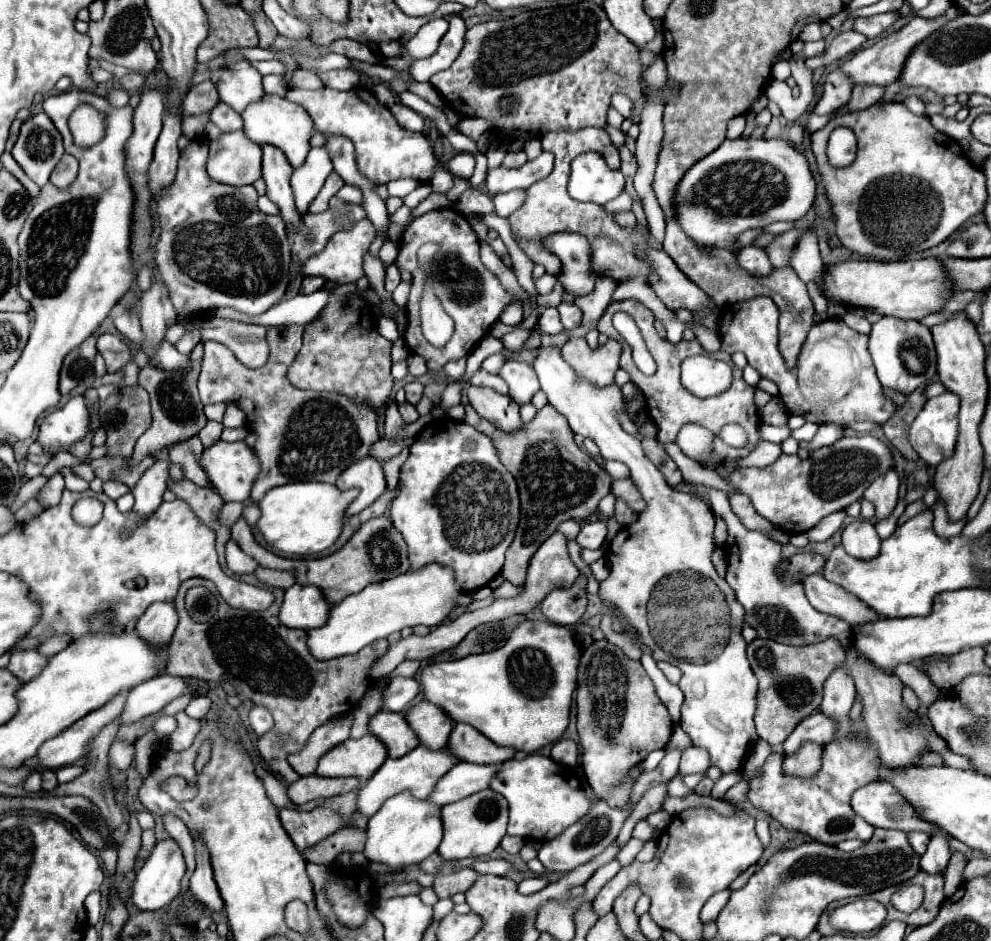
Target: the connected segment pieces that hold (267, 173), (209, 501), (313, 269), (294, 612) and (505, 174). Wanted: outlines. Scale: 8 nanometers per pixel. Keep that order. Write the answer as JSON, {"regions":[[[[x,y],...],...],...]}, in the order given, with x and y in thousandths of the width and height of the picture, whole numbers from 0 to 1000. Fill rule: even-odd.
{"regions":[[[[265,153],[265,191],[269,196],[269,208],[284,221],[284,230],[290,240],[296,240],[302,244],[302,249],[310,249],[310,242],[306,240],[304,227],[298,223],[296,202],[294,202],[294,185],[296,179],[292,170],[288,168],[286,159],[273,153]]],[[[173,506],[169,508],[169,519],[183,531],[189,531],[193,542],[205,553],[205,557],[209,557],[211,561],[215,561],[218,567],[218,584],[221,587],[221,597],[223,601],[229,601],[227,599],[227,578],[231,576],[233,572],[233,563],[229,559],[225,559],[219,548],[221,548],[221,542],[225,538],[225,531],[221,525],[217,525],[215,521],[211,519],[205,519],[205,516],[199,516],[187,508],[183,510],[175,510]]],[[[368,232],[360,236],[354,244],[344,244],[336,249],[330,257],[330,261],[324,266],[324,270],[318,270],[310,274],[304,281],[304,291],[306,293],[322,293],[326,291],[330,298],[344,298],[344,300],[360,300],[366,293],[366,270],[372,266],[374,257],[378,253],[378,242],[376,238]]],[[[296,621],[288,629],[282,659],[292,667],[316,670],[330,661],[332,650],[334,650],[334,642],[320,623]]],[[[548,162],[540,170],[530,172],[526,179],[502,176],[497,181],[491,181],[489,196],[491,196],[493,206],[499,208],[499,206],[522,202],[522,200],[534,200],[542,191],[554,187],[556,181],[558,181],[558,164]]]]}

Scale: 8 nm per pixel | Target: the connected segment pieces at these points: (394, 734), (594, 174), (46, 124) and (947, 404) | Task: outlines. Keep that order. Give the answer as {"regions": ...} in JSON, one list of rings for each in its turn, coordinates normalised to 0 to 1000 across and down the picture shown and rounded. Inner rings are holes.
{"regions":[[[[384,755],[372,765],[372,778],[384,784],[393,797],[393,806],[403,806],[423,793],[421,780],[413,774],[405,757]]],[[[590,162],[576,174],[574,206],[584,215],[610,217],[629,204],[629,185],[617,181],[602,162]]],[[[45,119],[23,130],[19,149],[13,155],[13,168],[37,198],[49,193],[49,185],[64,162],[64,147]]],[[[954,417],[950,421],[937,423],[935,429],[931,431],[931,436],[921,446],[921,451],[917,455],[917,468],[919,468],[919,474],[923,476],[923,480],[927,482],[927,487],[935,495],[946,495],[952,489],[960,487],[960,482],[964,480],[966,440],[968,440],[968,423],[964,423],[964,419],[960,419],[960,417]]]]}

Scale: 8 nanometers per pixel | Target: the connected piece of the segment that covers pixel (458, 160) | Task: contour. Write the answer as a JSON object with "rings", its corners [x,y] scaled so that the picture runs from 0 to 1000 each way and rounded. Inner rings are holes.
{"rings":[[[465,162],[459,168],[455,168],[453,172],[449,172],[447,179],[461,189],[473,191],[477,187],[477,181],[479,181],[479,166],[473,162]]]}

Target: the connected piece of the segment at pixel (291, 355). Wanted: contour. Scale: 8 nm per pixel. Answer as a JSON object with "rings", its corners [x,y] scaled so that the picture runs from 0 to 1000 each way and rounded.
{"rings":[[[273,346],[269,349],[269,363],[273,370],[271,383],[267,389],[253,393],[247,387],[243,387],[237,376],[221,366],[221,363],[205,363],[207,368],[207,378],[205,378],[205,391],[201,399],[201,421],[205,430],[218,427],[235,427],[239,429],[247,440],[249,448],[253,448],[253,457],[259,459],[259,470],[257,470],[257,482],[261,485],[261,491],[265,495],[265,502],[261,504],[253,529],[263,531],[269,521],[292,514],[292,512],[332,512],[338,514],[342,504],[354,495],[354,491],[360,491],[362,487],[370,485],[374,474],[382,468],[382,457],[380,457],[380,438],[378,434],[364,431],[356,423],[346,421],[346,419],[336,419],[336,417],[308,417],[300,414],[290,406],[290,391],[298,383],[300,374],[306,366],[306,346]]]}

